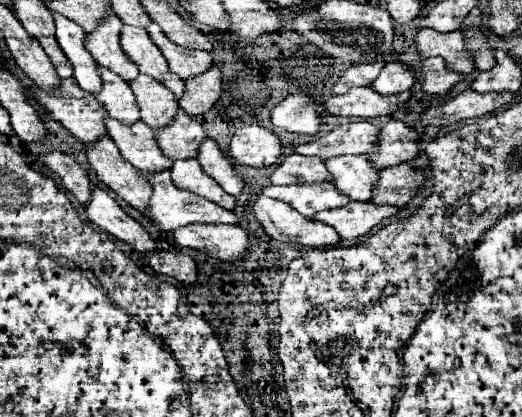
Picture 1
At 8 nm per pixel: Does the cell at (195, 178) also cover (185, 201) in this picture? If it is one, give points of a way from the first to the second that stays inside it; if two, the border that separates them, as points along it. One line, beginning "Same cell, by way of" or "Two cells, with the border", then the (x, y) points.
Two cells, with the border (170, 169), (173, 184), (177, 188), (194, 192), (227, 210), (233, 211)

